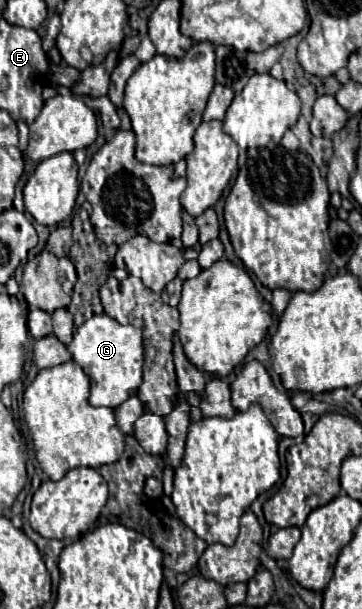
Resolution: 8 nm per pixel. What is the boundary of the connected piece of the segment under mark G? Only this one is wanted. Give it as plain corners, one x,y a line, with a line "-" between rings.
106,313
92,315
74,331
74,341
68,345
72,359
90,377
90,403
94,407
116,409
132,397
142,383
142,331
132,325
120,325

